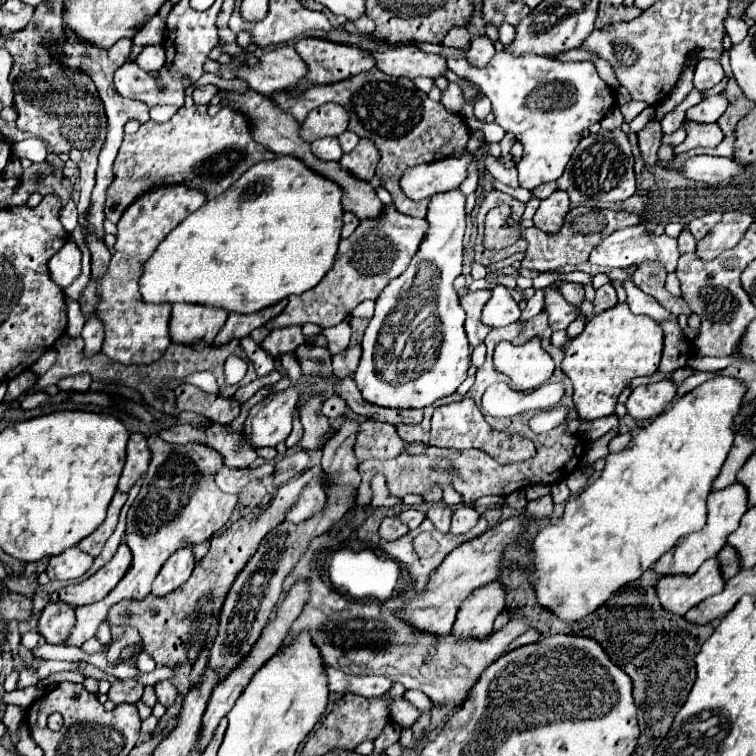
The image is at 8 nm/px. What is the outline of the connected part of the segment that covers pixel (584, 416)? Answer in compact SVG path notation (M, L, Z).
M627 302L595 314L585 330L567 346L561 370L573 382L573 402L581 420L597 420L615 412L615 400L637 376L657 370L663 352L663 332L649 316L635 316Z

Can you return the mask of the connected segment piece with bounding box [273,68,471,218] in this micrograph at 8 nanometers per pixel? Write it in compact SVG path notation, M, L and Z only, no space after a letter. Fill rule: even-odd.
M379 68L361 72L337 84L311 84L301 94L291 94L287 90L281 90L273 94L273 102L279 108L285 108L285 112L291 112L299 124L303 124L303 120L313 108L325 102L337 102L347 108L353 106L353 132L359 138L365 136L377 144L381 152L377 174L385 180L383 186L391 192L397 210L415 218L427 216L427 206L431 198L409 200L399 186L401 172L409 166L437 162L453 156L455 152L467 150L467 142L471 136L467 122L459 114L445 110L441 102L433 102L409 78L385 76Z

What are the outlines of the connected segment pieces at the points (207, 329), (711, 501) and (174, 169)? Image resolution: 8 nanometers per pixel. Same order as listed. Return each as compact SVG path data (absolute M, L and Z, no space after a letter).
M177 302L171 310L171 338L177 344L191 344L197 338L213 342L223 328L227 316L229 312L225 312L223 308Z
M733 482L729 488L723 488L721 492L711 492L707 498L707 524L703 530L693 532L689 536L683 536L669 552L665 552L657 564L653 566L659 574L693 574L705 560L717 556L717 552L727 544L727 536L739 526L741 516L747 510L747 492L741 488L741 484Z
M183 106L169 122L145 122L135 134L123 138L115 160L115 180L107 190L107 218L117 224L123 210L141 194L157 184L189 184L207 192L213 200L223 194L247 168L261 160L271 160L273 152L261 148L249 136L249 120L235 108L221 108L217 116L207 114L207 106Z

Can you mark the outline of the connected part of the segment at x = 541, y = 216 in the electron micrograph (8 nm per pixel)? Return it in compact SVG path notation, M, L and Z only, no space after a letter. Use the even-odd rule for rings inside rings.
M557 190L553 196L541 202L539 210L533 216L533 224L543 232L549 232L549 234L557 232L563 224L563 216L567 214L567 202L569 202L569 196Z

